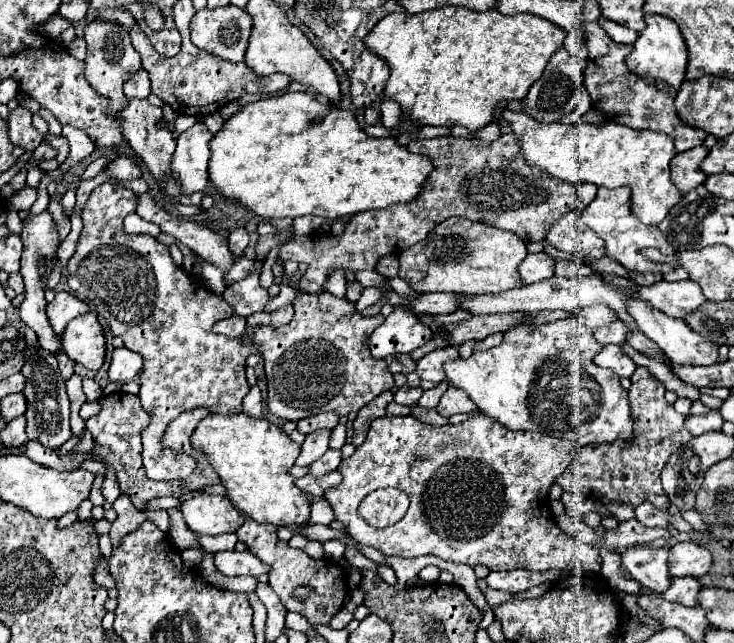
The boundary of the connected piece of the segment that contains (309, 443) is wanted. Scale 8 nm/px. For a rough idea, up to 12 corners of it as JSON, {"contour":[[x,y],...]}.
{"contour":[[330,430],[308,434],[296,464],[310,466],[328,450]]}

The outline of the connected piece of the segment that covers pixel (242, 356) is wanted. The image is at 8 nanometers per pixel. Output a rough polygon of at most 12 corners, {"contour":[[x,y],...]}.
{"contour":[[100,184],[68,286],[142,354],[148,478],[196,460],[162,444],[192,408],[242,412],[232,308],[152,236],[126,234],[136,194]]}

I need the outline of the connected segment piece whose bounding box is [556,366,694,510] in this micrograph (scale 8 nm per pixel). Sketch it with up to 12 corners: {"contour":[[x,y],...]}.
{"contour":[[638,366],[634,444],[580,448],[564,492],[668,510],[660,472],[694,436]]}

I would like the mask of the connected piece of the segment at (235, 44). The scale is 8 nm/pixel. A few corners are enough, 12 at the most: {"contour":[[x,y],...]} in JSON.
{"contour":[[236,6],[198,10],[190,38],[228,62],[242,62],[252,18]]}

